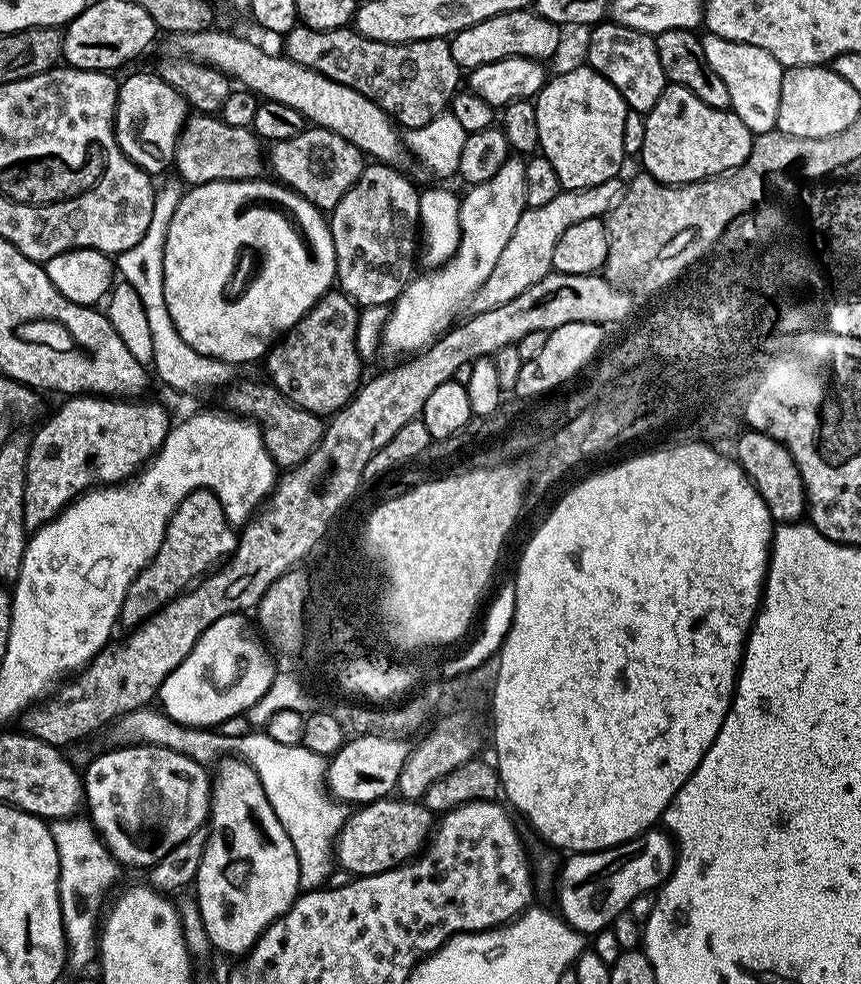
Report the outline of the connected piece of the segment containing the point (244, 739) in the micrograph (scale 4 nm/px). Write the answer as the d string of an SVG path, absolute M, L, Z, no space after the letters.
M156 706L139 708L120 717L111 725L112 744L131 746L152 744L156 748L169 748L178 754L186 754L194 762L205 766L215 765L228 758L239 758L249 764L262 782L262 790L282 822L282 830L290 834L294 842L294 854L298 854L300 886L304 890L316 890L334 869L334 845L336 835L348 821L349 809L343 803L333 800L327 787L328 760L306 750L300 744L286 746L274 742L267 731L248 732L245 736L223 736L223 731L210 728L190 728L174 722Z

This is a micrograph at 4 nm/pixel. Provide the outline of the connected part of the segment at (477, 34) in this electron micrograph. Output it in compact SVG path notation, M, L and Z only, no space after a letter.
M514 10L506 14L494 14L478 26L466 26L450 40L450 54L461 70L486 66L486 62L498 62L502 58L530 58L548 62L560 48L561 25L542 18L534 10Z

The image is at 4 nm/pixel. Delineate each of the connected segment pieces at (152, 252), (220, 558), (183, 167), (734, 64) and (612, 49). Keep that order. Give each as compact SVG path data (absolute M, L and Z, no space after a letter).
M179 183L168 184L157 191L154 198L154 214L150 214L150 226L146 226L146 234L138 242L138 246L130 246L130 250L119 253L114 260L114 268L119 279L133 288L141 300L146 314L146 321L150 326L153 356L151 367L154 376L164 384L169 384L176 392L212 392L223 389L237 379L237 365L228 364L225 360L215 360L213 356L198 354L194 346L190 346L178 334L174 326L174 318L170 318L170 310L166 306L164 293L164 243L166 230L170 226L170 218L174 210L178 210L178 202L182 195Z
M204 488L191 492L178 510L174 510L166 526L162 546L158 548L152 563L139 572L134 582L130 582L130 590L126 590L126 598L120 607L119 627L124 627L124 630L137 628L155 612L165 608L173 598L188 591L217 565L231 557L237 539L237 529L226 518L226 510L222 510L222 502L218 502L216 495Z
M192 114L185 120L176 143L174 172L188 186L219 180L258 180L266 172L266 156L260 147L261 141L251 128L226 126L216 114Z
M711 34L705 35L703 41L706 62L714 66L718 78L722 78L722 82L726 82L726 90L730 90L731 112L742 118L742 122L746 122L753 134L773 131L778 118L778 98L785 74L782 65L758 46L723 40Z
M601 22L589 32L592 33L588 36L587 67L602 74L602 78L616 87L631 111L647 114L656 105L666 87L662 62L658 62L655 39L647 32L630 30L611 22Z

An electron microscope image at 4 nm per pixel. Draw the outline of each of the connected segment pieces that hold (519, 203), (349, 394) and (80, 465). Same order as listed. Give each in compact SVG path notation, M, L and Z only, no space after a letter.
M509 158L498 170L498 174L494 174L494 178L490 178L490 182L473 184L467 189L468 193L463 193L460 200L460 245L457 246L456 253L439 268L425 271L423 273L425 276L417 275L409 280L404 288L404 293L391 305L382 341L385 353L388 351L392 356L407 358L428 348L452 327L454 321L461 315L459 312L466 308L472 295L482 286L482 282L486 282L486 278L490 278L490 270L494 270L506 242L510 242L510 234L514 234L514 226L518 226L518 218L522 218L526 207L524 202L525 182L524 160Z
M330 290L268 350L267 379L290 402L321 418L347 406L361 383L362 357L356 348L358 306L345 292Z
M76 394L65 400L68 401L37 430L36 437L33 435L30 440L30 458L26 462L26 526L30 530L40 528L54 520L61 510L68 507L76 497L83 496L85 492L97 486L118 484L135 476L138 469L152 459L154 453L160 449L162 442L168 436L170 419L168 420L167 410L160 404L140 404L144 402L137 402L132 398L101 398L91 394Z

